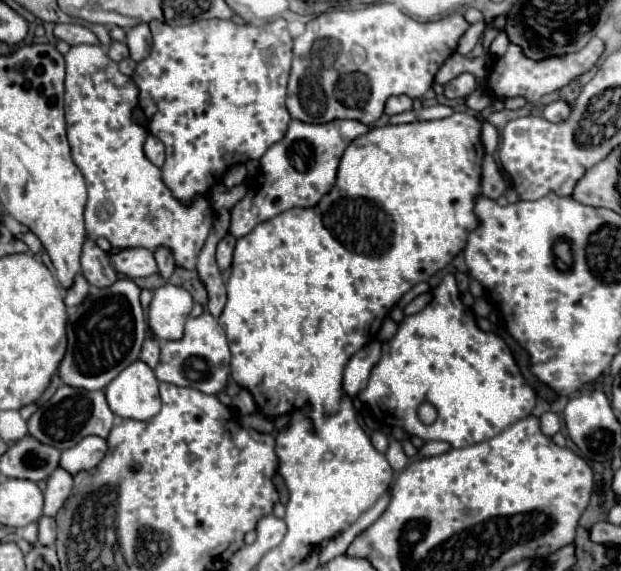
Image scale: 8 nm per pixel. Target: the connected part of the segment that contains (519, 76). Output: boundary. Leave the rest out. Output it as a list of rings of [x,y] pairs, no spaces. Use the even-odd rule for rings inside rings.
[[[594,37],[578,53],[570,53],[570,55],[564,55],[564,57],[550,57],[550,59],[544,59],[544,61],[534,61],[534,59],[524,57],[522,49],[518,45],[510,45],[508,51],[506,51],[506,59],[502,55],[502,57],[494,59],[494,63],[492,63],[492,69],[490,69],[490,75],[488,75],[488,91],[492,93],[494,99],[500,99],[500,101],[508,99],[508,97],[516,97],[516,95],[522,95],[532,103],[540,101],[540,97],[562,89],[572,79],[590,71],[592,65],[598,61],[602,49],[604,49],[602,41]]]

